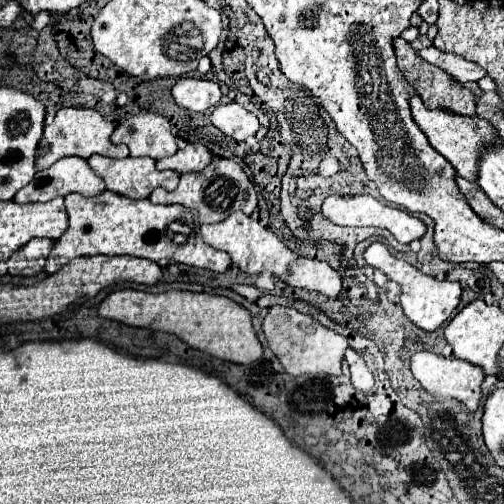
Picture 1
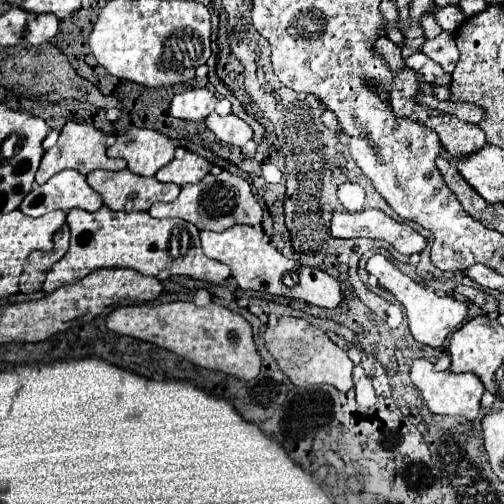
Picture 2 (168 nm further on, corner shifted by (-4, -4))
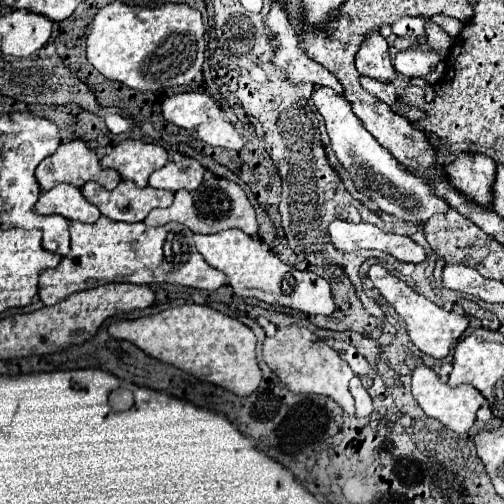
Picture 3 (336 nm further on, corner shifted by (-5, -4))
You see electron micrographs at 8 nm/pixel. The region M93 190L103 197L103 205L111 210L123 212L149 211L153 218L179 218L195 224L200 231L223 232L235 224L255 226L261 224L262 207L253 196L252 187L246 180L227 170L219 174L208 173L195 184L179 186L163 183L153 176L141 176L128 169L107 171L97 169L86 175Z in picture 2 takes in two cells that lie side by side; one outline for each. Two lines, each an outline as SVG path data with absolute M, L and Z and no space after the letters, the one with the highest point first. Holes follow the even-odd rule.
M97 169L86 175L86 180L93 190L103 197L103 205L111 210L123 212L148 211L155 202L173 202L179 197L181 187L177 184L163 183L153 176L141 176L128 169L107 171Z
M222 169L219 174L208 173L198 183L181 186L179 197L176 200L155 202L148 211L153 218L179 218L190 222L190 224L195 224L195 227L200 231L219 233L232 228L235 224L250 226L261 224L264 213L253 193L252 187L246 180Z

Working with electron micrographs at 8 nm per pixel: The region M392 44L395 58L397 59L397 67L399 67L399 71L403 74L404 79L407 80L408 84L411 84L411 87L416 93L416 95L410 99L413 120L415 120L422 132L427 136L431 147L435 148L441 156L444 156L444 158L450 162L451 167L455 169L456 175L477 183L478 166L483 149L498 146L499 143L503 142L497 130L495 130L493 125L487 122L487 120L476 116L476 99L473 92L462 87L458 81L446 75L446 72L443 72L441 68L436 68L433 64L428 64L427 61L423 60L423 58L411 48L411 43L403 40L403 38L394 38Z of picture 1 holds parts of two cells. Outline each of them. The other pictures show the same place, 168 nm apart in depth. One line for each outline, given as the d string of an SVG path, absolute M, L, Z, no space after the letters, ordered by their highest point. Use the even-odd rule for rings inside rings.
M394 38L392 41L395 58L397 59L397 67L403 74L404 79L415 90L416 95L419 95L420 100L427 109L440 109L452 112L459 116L475 116L476 115L476 99L469 89L466 89L458 83L458 81L450 78L443 72L441 68L436 68L433 64L428 64L423 60L413 48L411 43L403 40L403 38Z
M419 95L410 99L413 120L425 133L431 147L435 148L441 156L447 159L458 176L477 183L479 161L484 148L498 146L502 143L497 130L487 120L479 116L459 116L446 110L427 109L420 100Z

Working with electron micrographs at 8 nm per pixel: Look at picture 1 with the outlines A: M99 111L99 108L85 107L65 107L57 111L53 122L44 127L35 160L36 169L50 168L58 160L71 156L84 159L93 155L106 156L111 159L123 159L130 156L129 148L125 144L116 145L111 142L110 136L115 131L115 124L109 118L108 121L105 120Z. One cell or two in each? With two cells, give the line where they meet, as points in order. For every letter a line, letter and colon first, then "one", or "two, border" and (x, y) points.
A: one

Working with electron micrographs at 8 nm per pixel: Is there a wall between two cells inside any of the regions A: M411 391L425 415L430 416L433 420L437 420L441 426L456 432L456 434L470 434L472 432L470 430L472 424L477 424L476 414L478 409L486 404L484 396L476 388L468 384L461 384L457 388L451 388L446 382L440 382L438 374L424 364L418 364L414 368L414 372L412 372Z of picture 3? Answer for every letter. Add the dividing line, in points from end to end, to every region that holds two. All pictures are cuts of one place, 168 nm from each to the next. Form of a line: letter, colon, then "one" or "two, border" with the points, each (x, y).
A: one

